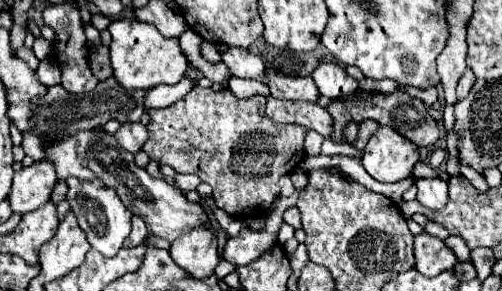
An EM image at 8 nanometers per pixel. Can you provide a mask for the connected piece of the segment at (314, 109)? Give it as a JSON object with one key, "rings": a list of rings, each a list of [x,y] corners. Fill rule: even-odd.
{"rings":[[[267,97],[265,109],[267,109],[269,117],[273,121],[277,121],[277,123],[297,121],[299,125],[303,125],[307,129],[313,129],[313,131],[321,133],[323,137],[331,135],[333,119],[317,103],[309,103],[309,101],[285,101],[285,99]]]}

